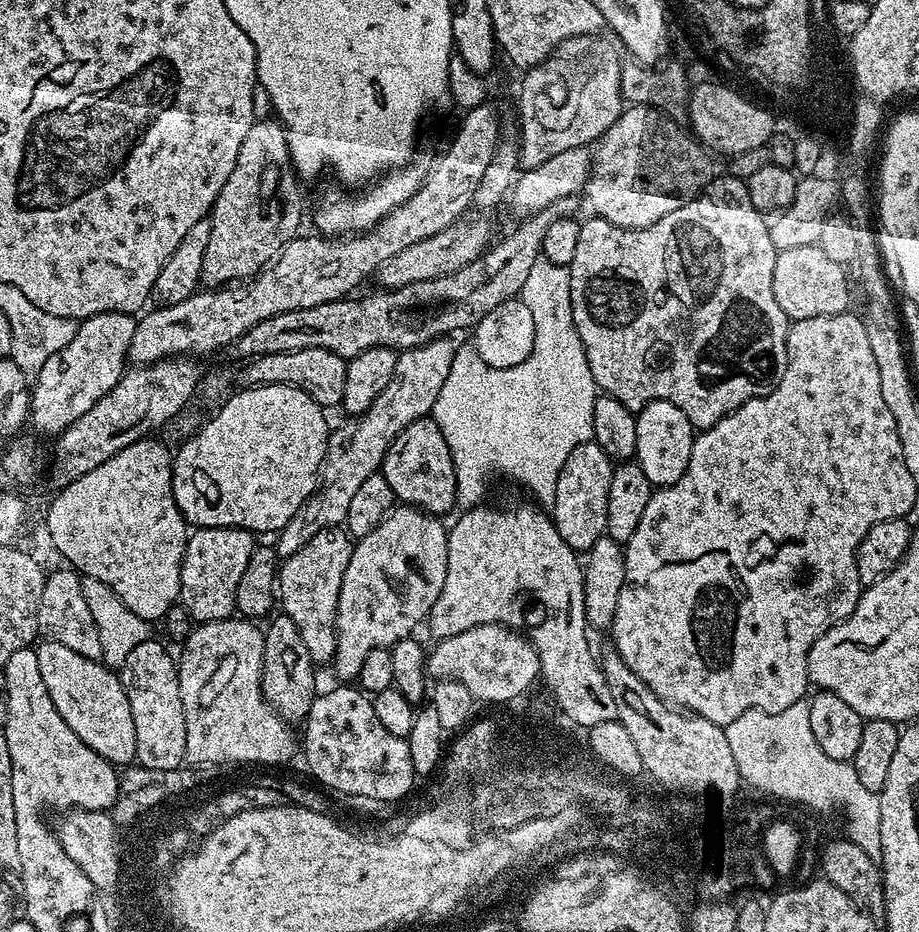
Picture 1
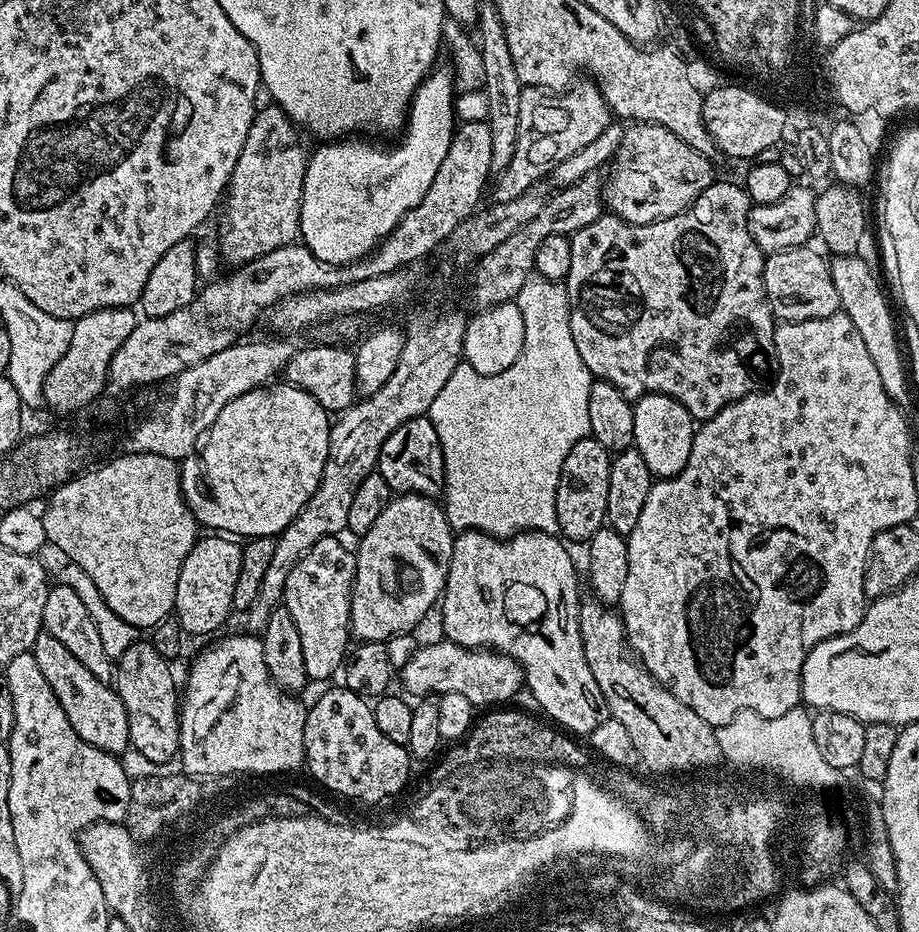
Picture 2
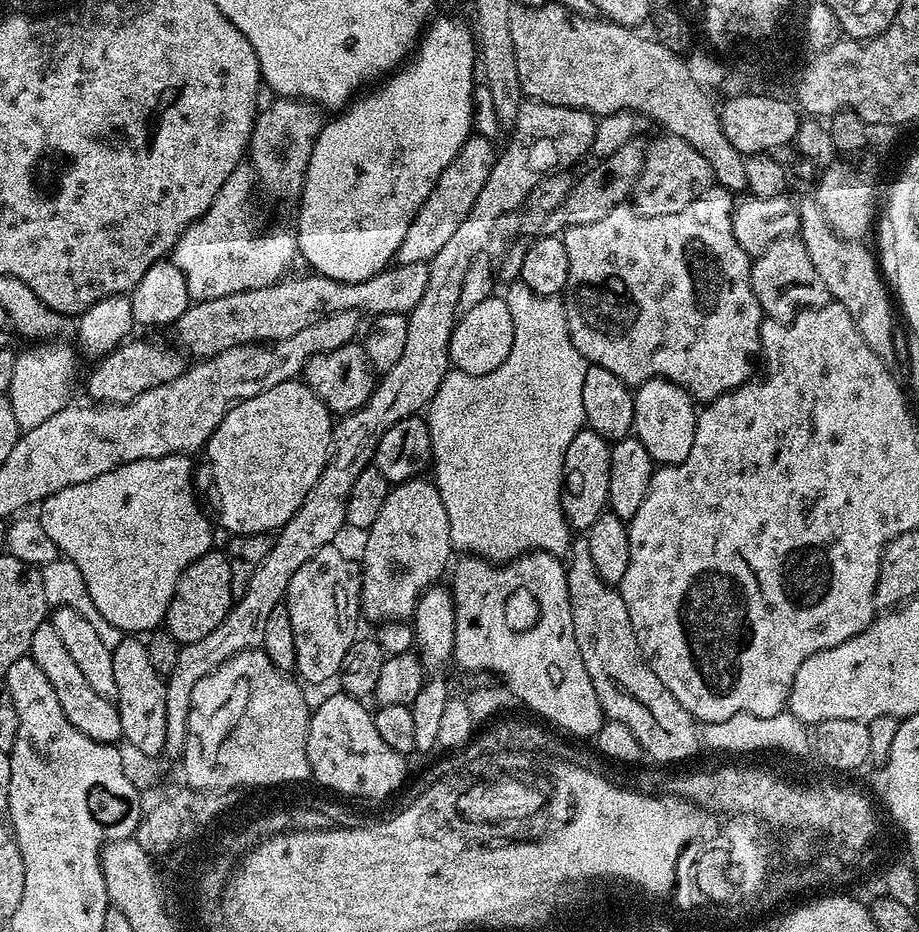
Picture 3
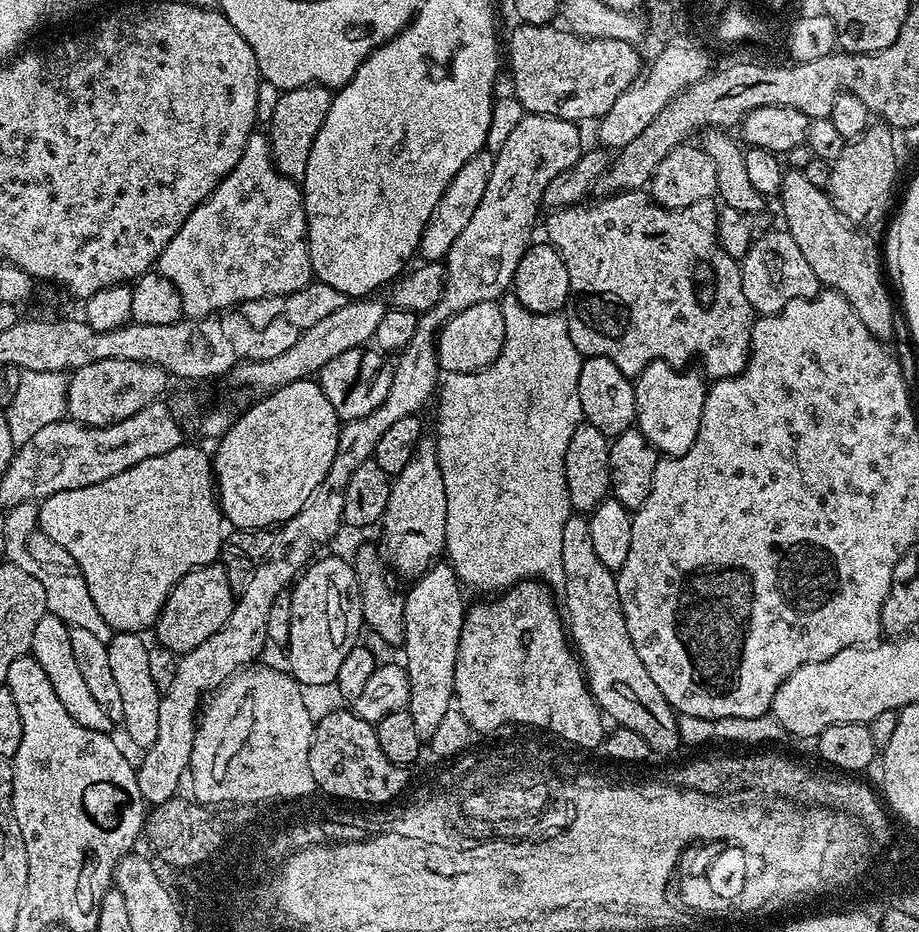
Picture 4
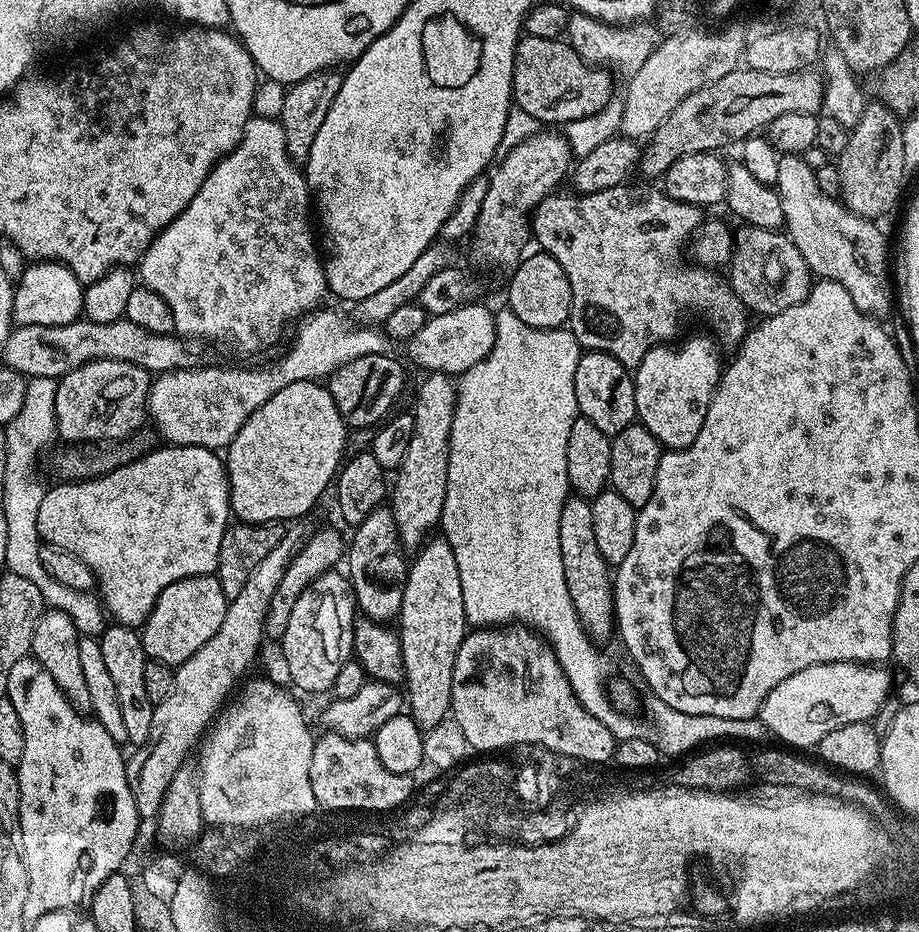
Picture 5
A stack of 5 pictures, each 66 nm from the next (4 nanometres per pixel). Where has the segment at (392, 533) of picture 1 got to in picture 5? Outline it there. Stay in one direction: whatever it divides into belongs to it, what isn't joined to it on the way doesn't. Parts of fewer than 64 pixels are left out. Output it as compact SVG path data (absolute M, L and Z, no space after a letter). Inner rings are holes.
M430 372L423 378L425 380L416 392L416 405L410 408L414 434L410 434L410 446L406 446L400 467L395 469L396 481L393 479L390 484L392 520L396 523L401 545L408 550L419 549L440 523L442 506L446 502L450 422L456 409L456 385L449 373Z

